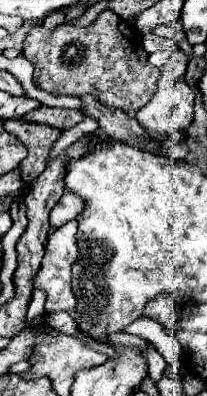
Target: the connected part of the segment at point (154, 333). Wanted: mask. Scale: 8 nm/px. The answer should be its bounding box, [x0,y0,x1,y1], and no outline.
[124,317,183,376]

